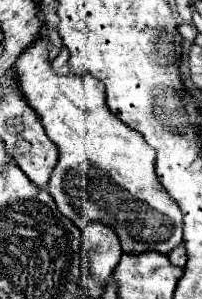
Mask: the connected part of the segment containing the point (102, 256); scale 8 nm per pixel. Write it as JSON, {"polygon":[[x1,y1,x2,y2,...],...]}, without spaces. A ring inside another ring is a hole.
{"polygon":[[87,223,87,227,83,229,83,237,85,245,89,247,89,265,93,275,109,279,123,253,119,237,103,223]]}

